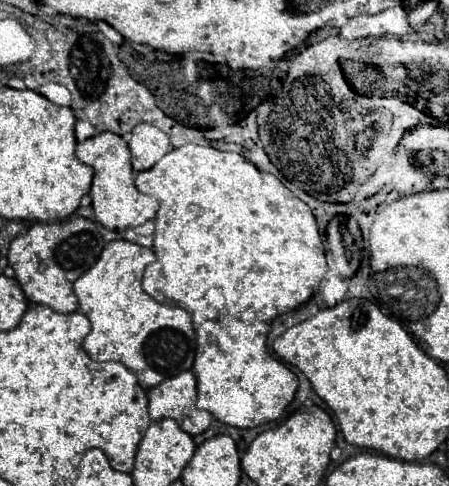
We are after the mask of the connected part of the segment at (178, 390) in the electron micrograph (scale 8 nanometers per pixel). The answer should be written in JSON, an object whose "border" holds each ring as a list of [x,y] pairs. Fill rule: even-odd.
{"border":[[[183,371],[175,377],[169,377],[165,379],[163,383],[147,389],[147,401],[149,401],[149,415],[153,421],[159,421],[159,419],[175,419],[183,431],[187,431],[189,435],[197,435],[197,433],[205,432],[213,421],[213,415],[209,411],[203,411],[203,409],[197,409],[195,407],[195,397],[197,397],[197,383],[195,383],[195,377],[191,371]]]}

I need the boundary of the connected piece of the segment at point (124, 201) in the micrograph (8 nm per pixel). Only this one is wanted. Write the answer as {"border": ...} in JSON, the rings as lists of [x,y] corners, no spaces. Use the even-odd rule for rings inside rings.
{"border":[[[98,131],[85,141],[77,139],[75,155],[81,163],[93,167],[95,171],[89,195],[96,222],[107,229],[129,229],[143,225],[149,219],[147,211],[153,211],[153,217],[157,215],[157,201],[149,195],[141,195],[133,185],[131,153],[123,137],[110,131]]]}

